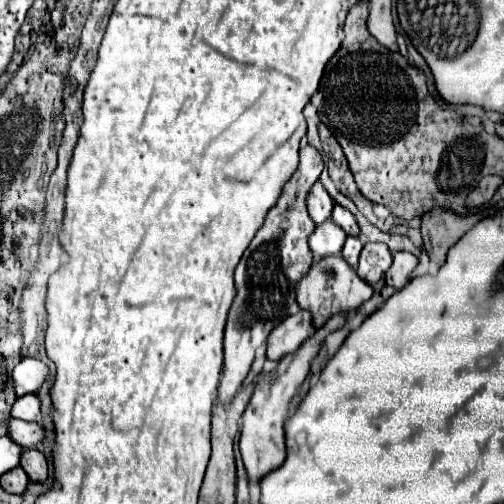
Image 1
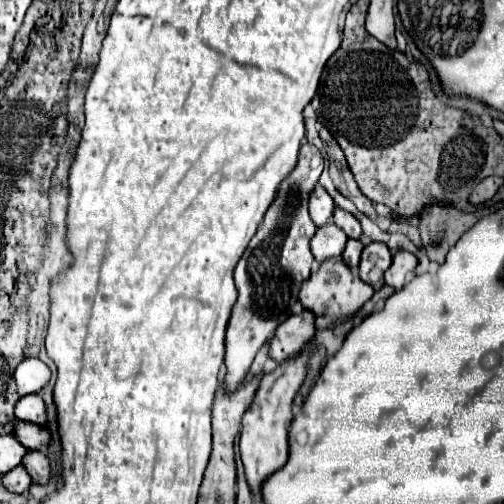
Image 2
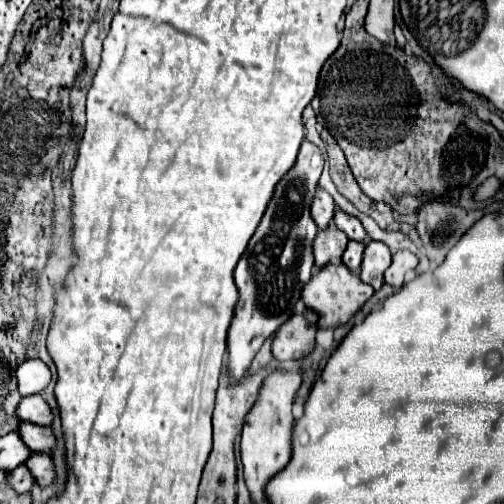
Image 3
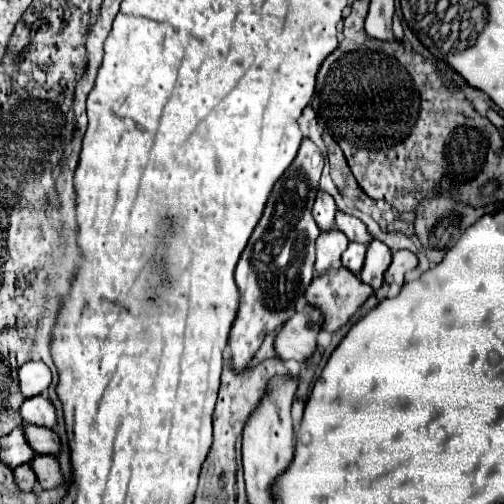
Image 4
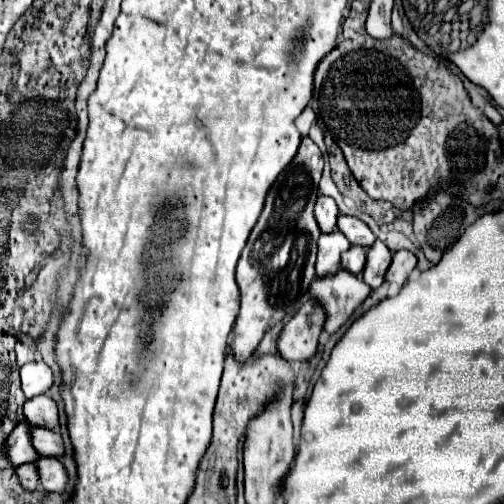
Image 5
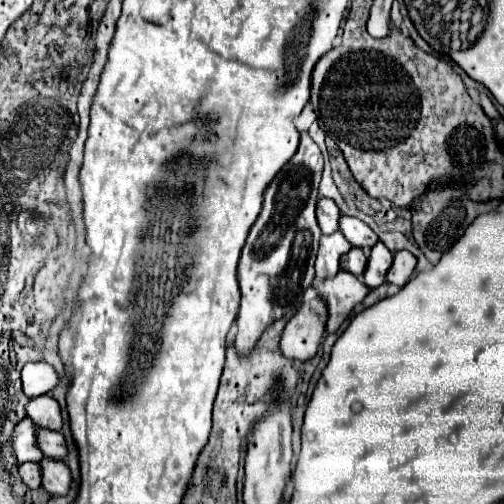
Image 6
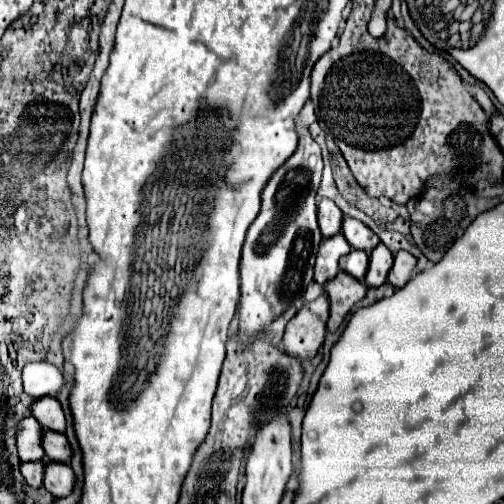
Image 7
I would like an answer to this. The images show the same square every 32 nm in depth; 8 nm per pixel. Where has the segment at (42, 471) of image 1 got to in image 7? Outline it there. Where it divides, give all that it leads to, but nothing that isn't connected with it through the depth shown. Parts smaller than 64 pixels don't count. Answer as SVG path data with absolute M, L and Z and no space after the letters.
M56 462L48 464L48 468L44 472L44 488L54 498L64 498L64 496L72 494L74 484L76 484L76 478L74 478L70 464L56 464Z

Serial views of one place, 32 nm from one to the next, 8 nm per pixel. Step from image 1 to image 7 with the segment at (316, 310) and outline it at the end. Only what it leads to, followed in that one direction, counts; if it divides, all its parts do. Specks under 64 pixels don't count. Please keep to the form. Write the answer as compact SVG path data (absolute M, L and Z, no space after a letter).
M338 272L336 278L328 280L324 284L324 290L330 298L330 320L328 330L336 332L338 326L344 322L346 314L352 310L352 306L366 296L366 286L356 280L354 276L348 276L346 272Z

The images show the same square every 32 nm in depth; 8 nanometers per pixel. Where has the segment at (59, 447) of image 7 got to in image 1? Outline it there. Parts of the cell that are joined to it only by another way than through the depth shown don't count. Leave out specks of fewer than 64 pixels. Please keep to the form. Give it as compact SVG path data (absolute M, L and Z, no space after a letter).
M12 420L8 428L8 436L16 440L22 448L40 448L44 442L42 426L24 420Z

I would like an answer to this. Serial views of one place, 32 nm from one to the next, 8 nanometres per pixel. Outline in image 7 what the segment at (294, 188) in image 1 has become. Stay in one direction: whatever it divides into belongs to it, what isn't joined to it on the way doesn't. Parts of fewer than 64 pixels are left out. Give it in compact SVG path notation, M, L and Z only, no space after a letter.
M296 126L296 152L272 174L262 190L262 208L248 228L240 260L240 340L248 344L258 330L276 320L312 282L314 260L322 240L316 222L316 190L322 176L320 146L310 130Z

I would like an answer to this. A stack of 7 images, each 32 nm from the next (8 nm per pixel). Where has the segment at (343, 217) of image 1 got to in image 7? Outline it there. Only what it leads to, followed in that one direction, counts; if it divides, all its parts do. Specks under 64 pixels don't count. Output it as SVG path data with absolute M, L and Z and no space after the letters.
M344 218L342 232L344 232L348 244L350 244L352 248L356 248L356 250L372 252L372 250L380 244L380 238L378 238L366 224L362 224L360 220Z

